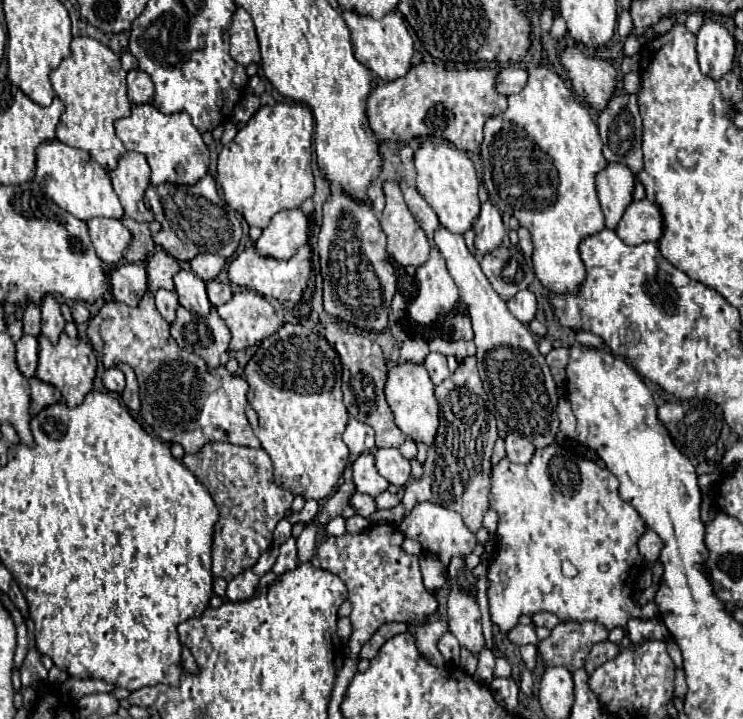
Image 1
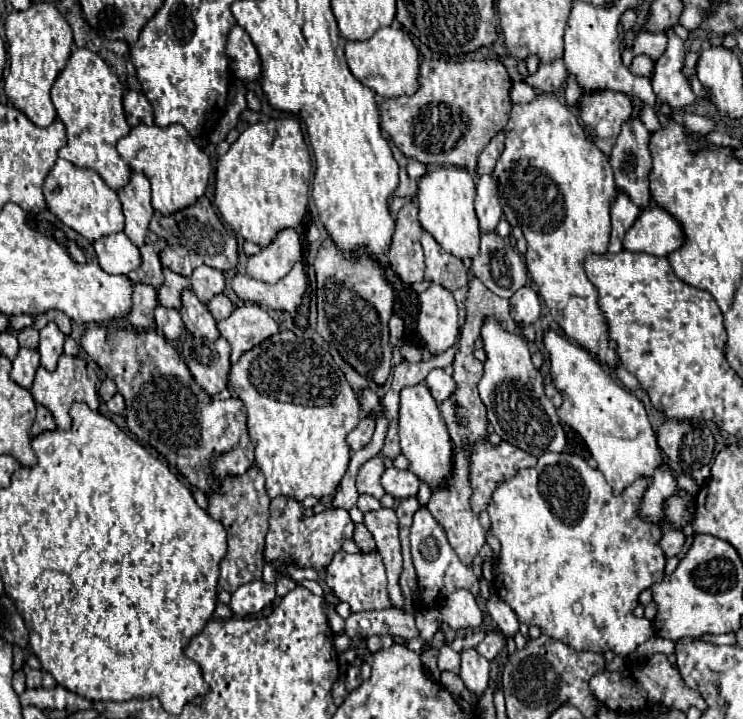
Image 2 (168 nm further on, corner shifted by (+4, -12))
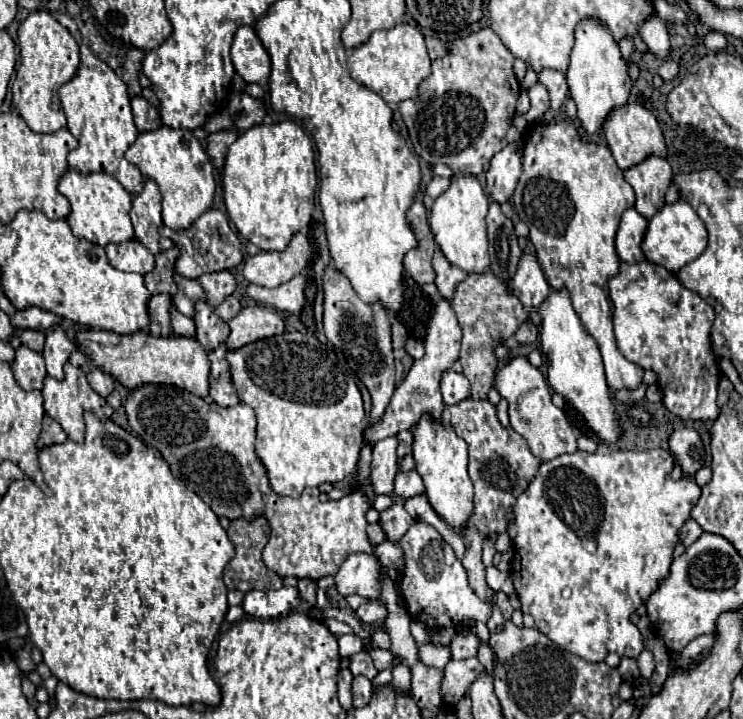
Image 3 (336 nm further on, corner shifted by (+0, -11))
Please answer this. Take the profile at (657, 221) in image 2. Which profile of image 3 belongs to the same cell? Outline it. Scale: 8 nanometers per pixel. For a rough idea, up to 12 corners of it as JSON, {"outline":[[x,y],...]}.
{"outline":[[687,201],[649,219],[643,253],[673,273],[707,247]]}

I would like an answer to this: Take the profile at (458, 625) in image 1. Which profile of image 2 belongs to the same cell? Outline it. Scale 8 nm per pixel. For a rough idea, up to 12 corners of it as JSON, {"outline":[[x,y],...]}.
{"outline":[[475,648],[461,652],[459,676],[471,692],[483,694],[489,660]]}

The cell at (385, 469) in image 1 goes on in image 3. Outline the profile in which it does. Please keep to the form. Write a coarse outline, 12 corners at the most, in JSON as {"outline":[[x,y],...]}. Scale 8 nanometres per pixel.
{"outline":[[399,471],[395,493],[403,499],[425,491],[417,471]]}

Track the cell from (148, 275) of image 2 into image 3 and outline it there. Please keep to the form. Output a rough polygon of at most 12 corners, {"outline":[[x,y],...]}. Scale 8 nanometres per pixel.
{"outline":[[173,251],[155,257],[145,275],[145,287],[155,293],[177,293],[171,263]]}

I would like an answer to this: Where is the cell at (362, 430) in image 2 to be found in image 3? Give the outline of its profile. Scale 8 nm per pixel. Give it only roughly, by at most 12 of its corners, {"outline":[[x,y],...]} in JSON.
{"outline":[[437,301],[425,357],[413,361],[383,421],[365,429],[381,441],[413,431],[445,409],[439,381],[459,359],[461,327]]}

